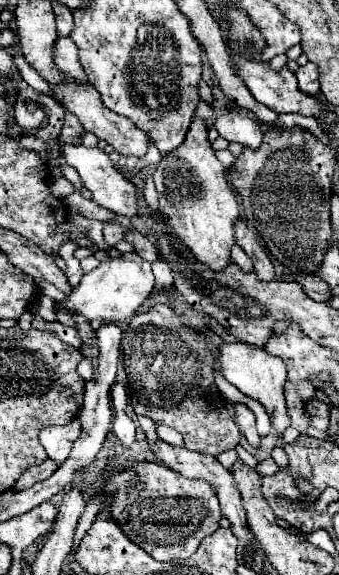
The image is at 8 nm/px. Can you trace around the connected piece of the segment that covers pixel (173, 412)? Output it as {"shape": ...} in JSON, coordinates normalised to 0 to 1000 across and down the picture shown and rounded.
{"shape":[[[463,530],[463,544],[481,548],[481,569],[445,562],[440,569],[422,565],[381,572],[357,593],[369,610],[363,635],[375,649],[375,683],[392,715],[451,729],[457,736],[522,746],[558,784],[640,795],[658,784],[693,781],[711,767],[711,750],[670,718],[670,708],[640,680],[628,652],[634,621],[611,603],[605,583],[540,565],[493,530]]]}

